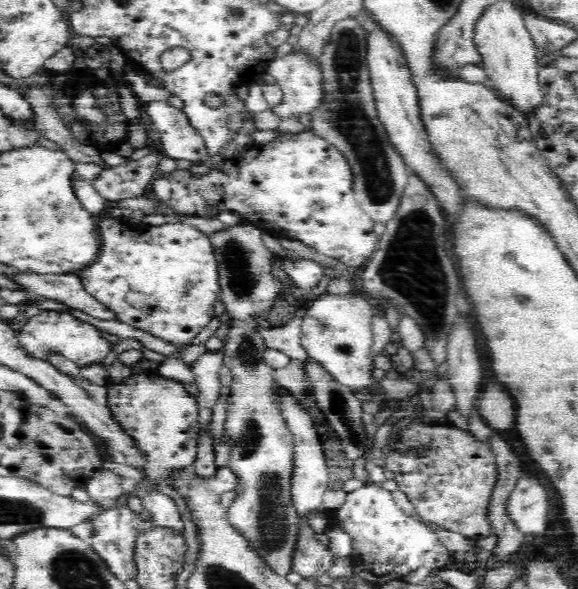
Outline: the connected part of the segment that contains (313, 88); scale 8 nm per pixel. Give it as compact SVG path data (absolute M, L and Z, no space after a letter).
M299 52L269 62L267 73L276 79L283 90L284 104L274 111L284 119L307 114L320 105L322 100L321 70L314 61Z

